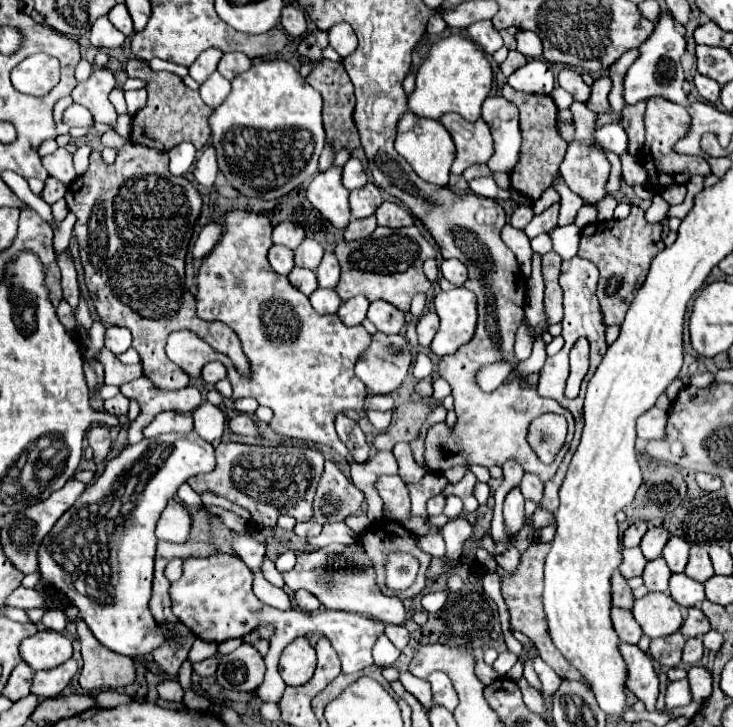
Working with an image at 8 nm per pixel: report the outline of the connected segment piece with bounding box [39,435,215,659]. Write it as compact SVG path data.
M199 435L143 439L107 461L103 473L85 487L77 503L63 513L41 543L41 575L79 609L81 619L107 649L139 659L165 643L169 631L149 611L155 523L171 499L173 487L177 489L189 477L209 473L213 467L213 447Z

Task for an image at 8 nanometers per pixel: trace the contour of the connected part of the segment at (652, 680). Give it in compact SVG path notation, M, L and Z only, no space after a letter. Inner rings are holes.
M619 643L619 653L627 665L627 689L637 695L647 707L655 711L655 701L659 695L659 679L653 671L653 661L637 645Z

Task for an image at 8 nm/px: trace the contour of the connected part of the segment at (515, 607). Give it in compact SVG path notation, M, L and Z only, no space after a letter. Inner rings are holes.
M537 543L537 545L529 545L523 553L521 553L521 561L517 565L517 569L513 573L507 573L501 565L497 565L495 573L499 575L501 581L501 595L505 599L507 611L509 611L509 623L511 623L511 631L519 631L527 637L533 639L533 643L539 649L541 659L561 677L561 679L569 679L569 681L581 681L585 683L585 679L581 679L581 673L571 667L571 663L553 647L553 641L547 633L547 623L545 623L545 613L543 613L543 605L541 605L541 593L543 593L543 563L545 563L545 555L549 551L549 543Z

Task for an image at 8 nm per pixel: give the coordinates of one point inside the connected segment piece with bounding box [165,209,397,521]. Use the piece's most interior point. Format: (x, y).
(302, 363)

